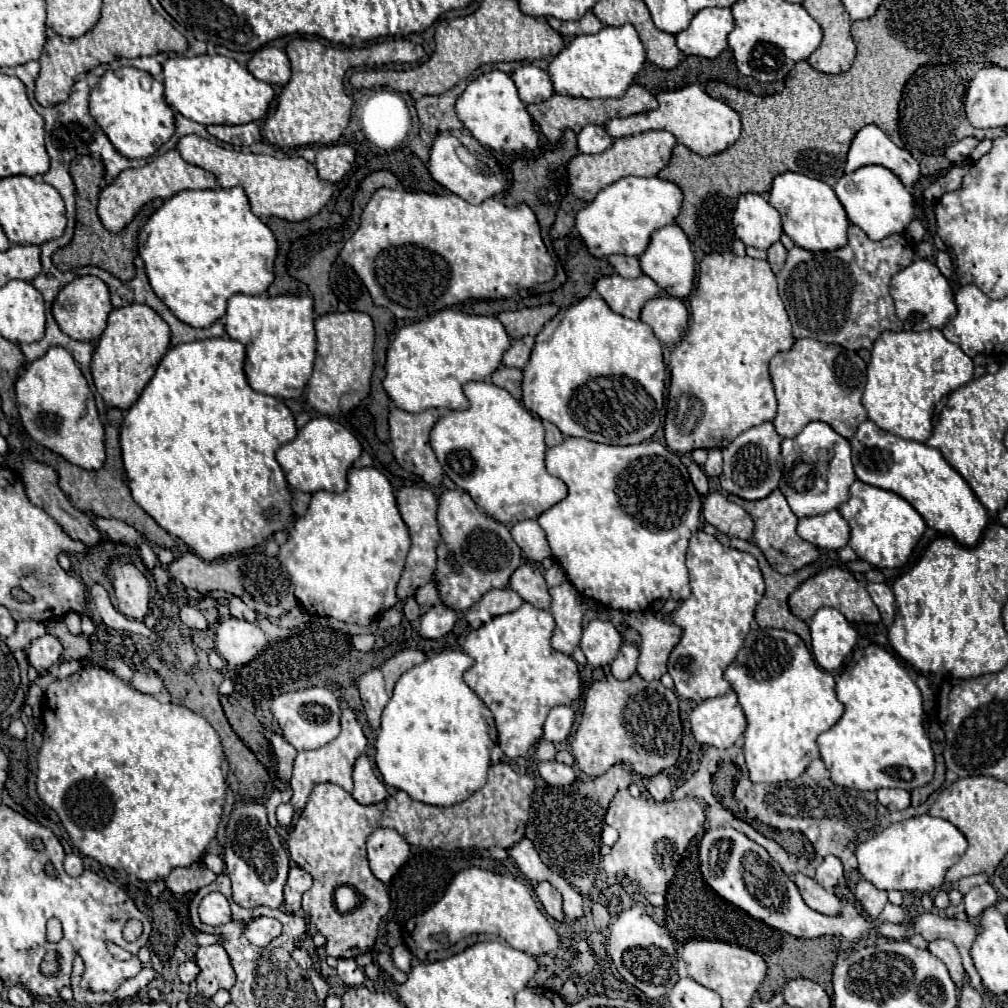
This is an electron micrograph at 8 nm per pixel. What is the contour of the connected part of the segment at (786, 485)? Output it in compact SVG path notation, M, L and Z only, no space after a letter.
M809 422L795 438L781 444L783 470L779 490L785 494L797 518L817 516L835 510L849 498L849 488L857 480L851 462L851 444L825 422Z

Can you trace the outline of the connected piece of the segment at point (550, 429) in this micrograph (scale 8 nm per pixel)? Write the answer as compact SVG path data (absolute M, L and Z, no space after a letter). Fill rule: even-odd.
M543 422L543 426L545 426L545 432L547 432L545 442L547 442L549 448L551 448L551 446L557 446L557 444L561 444L561 442L565 440L565 436L561 434L561 430L559 430L555 424L551 424L551 422Z

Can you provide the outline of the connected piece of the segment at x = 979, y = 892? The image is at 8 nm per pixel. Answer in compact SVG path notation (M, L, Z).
M983 884L983 886L977 886L971 892L967 892L963 898L963 904L965 904L965 912L969 916L979 918L983 914L983 910L989 906L995 906L997 900L999 900L997 890L991 884Z

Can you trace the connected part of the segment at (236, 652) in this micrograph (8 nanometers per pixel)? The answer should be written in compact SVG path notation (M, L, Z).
M239 618L219 620L215 636L215 648L229 666L243 666L251 662L267 646L263 630L257 624Z

